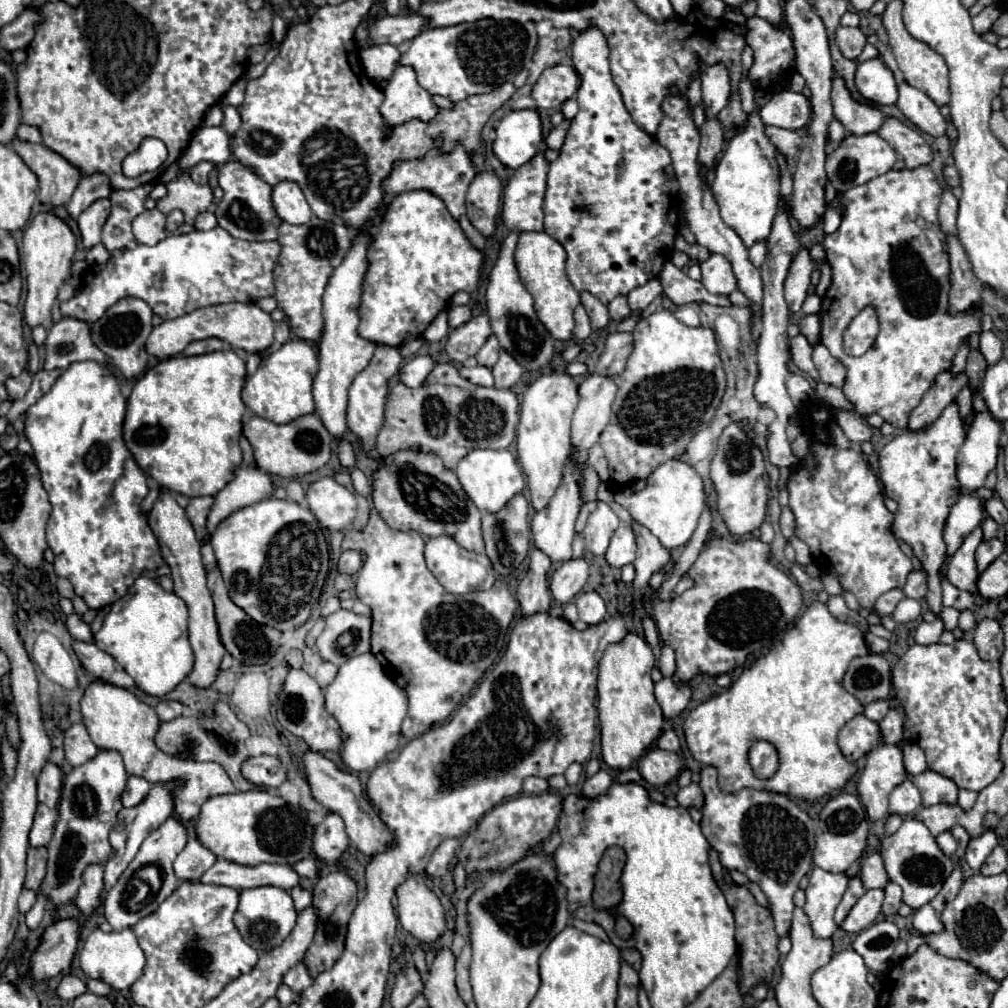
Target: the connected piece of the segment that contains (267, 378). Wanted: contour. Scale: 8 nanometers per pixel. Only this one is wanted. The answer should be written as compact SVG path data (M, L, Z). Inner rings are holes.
M287 341L279 351L267 355L263 365L251 375L243 387L243 403L247 409L263 419L275 423L295 421L295 417L303 417L315 411L311 385L317 373L317 355L305 341Z

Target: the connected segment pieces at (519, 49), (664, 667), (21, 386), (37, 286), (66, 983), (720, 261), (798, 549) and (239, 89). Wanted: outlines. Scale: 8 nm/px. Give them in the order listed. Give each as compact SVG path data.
M481 19L475 23L461 23L453 27L441 29L423 29L413 41L405 55L401 55L399 63L411 65L417 71L419 85L429 91L431 95L443 95L451 101L461 101L475 93L489 93L505 81L513 81L513 77L523 69L523 63L531 59L533 49L537 45L535 23L515 23L515 21L495 21L495 19Z
M671 645L661 647L661 663L659 669L663 675L673 675L675 673L675 651Z
M25 369L19 377L15 379L7 379L7 391L9 391L9 399L15 401L15 399L21 399L25 397L25 393L29 391L31 387L31 381L33 381L33 373L29 369Z
M37 213L23 231L22 264L26 276L27 301L25 301L25 321L29 327L45 325L51 321L51 309L57 299L57 291L69 277L71 261L77 249L77 239L71 227L59 219L55 213Z
M65 975L57 987L57 995L61 999L75 999L77 995L83 995L87 991L85 983L79 979L79 977L73 977L73 975Z
M713 253L707 261L703 261L701 273L703 273L701 283L709 293L731 295L737 289L737 279L731 269L731 263L723 255Z
M791 537L789 543L793 545L793 549L795 549L795 553L797 553L797 563L803 565L803 567L809 565L809 563L811 563L811 551L809 551L809 547L807 547L801 539L797 539L797 537Z
M241 77L239 81L235 81L235 85L227 91L227 95L223 97L223 105L233 105L237 107L241 101L243 101L243 93L245 93L245 85L247 85L247 79Z

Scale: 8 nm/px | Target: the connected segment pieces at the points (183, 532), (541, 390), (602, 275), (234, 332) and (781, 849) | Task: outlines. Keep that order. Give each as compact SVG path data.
M161 489L153 509L149 511L149 525L159 541L159 551L171 569L175 593L189 607L189 643L191 643L191 649L195 655L195 663L193 663L193 671L189 673L189 681L197 689L209 689L221 671L219 669L221 659L227 653L227 649L223 649L223 643L219 641L219 625L215 625L215 609L213 609L213 601L211 601L211 591L207 589L207 571L201 561L199 543L195 539L193 525L187 519L185 509L177 505L177 501L171 497L171 493L167 489Z
M549 371L537 377L525 391L521 403L521 419L517 425L517 453L527 475L531 503L535 511L543 509L559 487L563 465L569 455L569 427L573 411L579 403L579 387L565 371Z
M589 27L585 31L581 31L575 39L573 39L573 67L577 69L579 77L581 77L581 85L577 91L577 103L579 103L579 113L573 117L571 127L567 131L565 143L561 147L561 155L557 161L553 161L549 165L549 175L547 175L547 193L545 193L545 233L551 235L553 239L557 239L565 251L567 251L567 275L569 281L573 283L573 287L581 293L581 291L589 291L591 295L595 295L599 301L603 301L607 305L607 301L611 301L617 295L627 295L631 289L645 285L649 279L657 277L663 269L663 265L669 261L671 253L673 253L673 241L675 235L679 233L679 185L671 167L671 157L669 151L665 147L661 147L651 135L647 135L643 129L639 129L631 115L627 113L623 101L621 101L621 93L617 89L617 85L613 83L613 77L609 73L609 47L607 47L607 39L603 37L603 33L599 31L599 27Z
M227 303L227 305L197 309L183 317L163 321L161 325L153 327L145 347L147 347L147 353L155 355L157 359L167 359L167 357L183 353L183 349L191 341L217 337L217 339L227 341L233 349L243 349L247 353L257 353L257 351L261 353L273 345L273 331L275 331L275 323L271 315L259 309L255 303Z
M705 767L699 781L705 805L703 813L703 833L713 849L719 851L721 863L727 869L737 870L755 881L769 899L769 909L775 919L777 935L787 937L793 917L793 893L799 881L811 869L813 849L815 849L815 829L813 819L787 795L741 789L737 793L721 793L717 785L717 769Z

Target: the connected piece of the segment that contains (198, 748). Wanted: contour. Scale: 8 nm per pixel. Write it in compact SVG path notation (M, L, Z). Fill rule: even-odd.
M219 701L215 705L215 715L213 717L203 717L203 715L195 715L195 717L177 717L175 721L161 721L159 729L155 733L155 745L169 755L181 755L181 749L187 741L193 741L195 749L193 749L193 759L195 761L215 761L219 765L223 765L223 769L227 771L227 775L231 777L233 785L239 791L251 791L251 789L259 789L255 783L247 781L241 775L241 763L245 761L245 739L249 737L249 729L245 723L241 723L237 719L237 715L229 709L227 703Z

